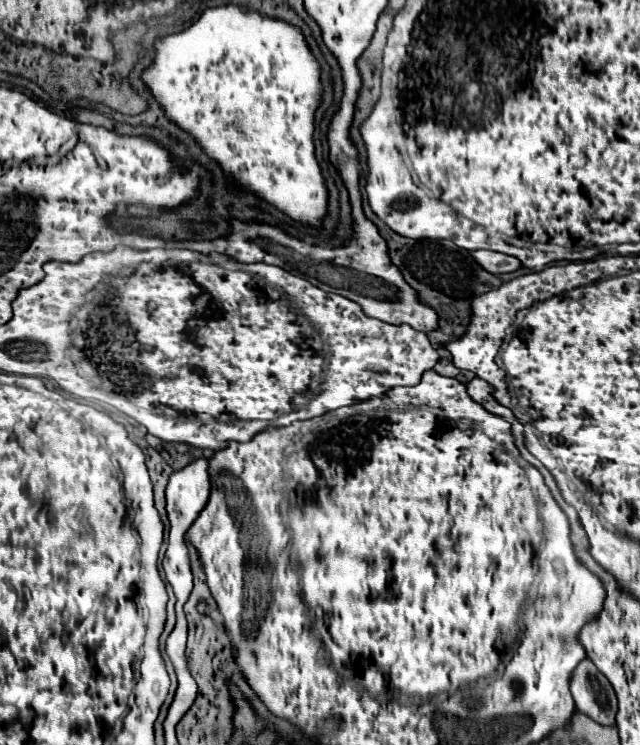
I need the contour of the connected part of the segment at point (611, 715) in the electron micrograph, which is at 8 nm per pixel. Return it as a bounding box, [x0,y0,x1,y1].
[570,659,618,725]

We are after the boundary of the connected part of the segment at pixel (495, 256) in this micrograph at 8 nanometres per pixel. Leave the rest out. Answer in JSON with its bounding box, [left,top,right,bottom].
[470,251,520,273]

